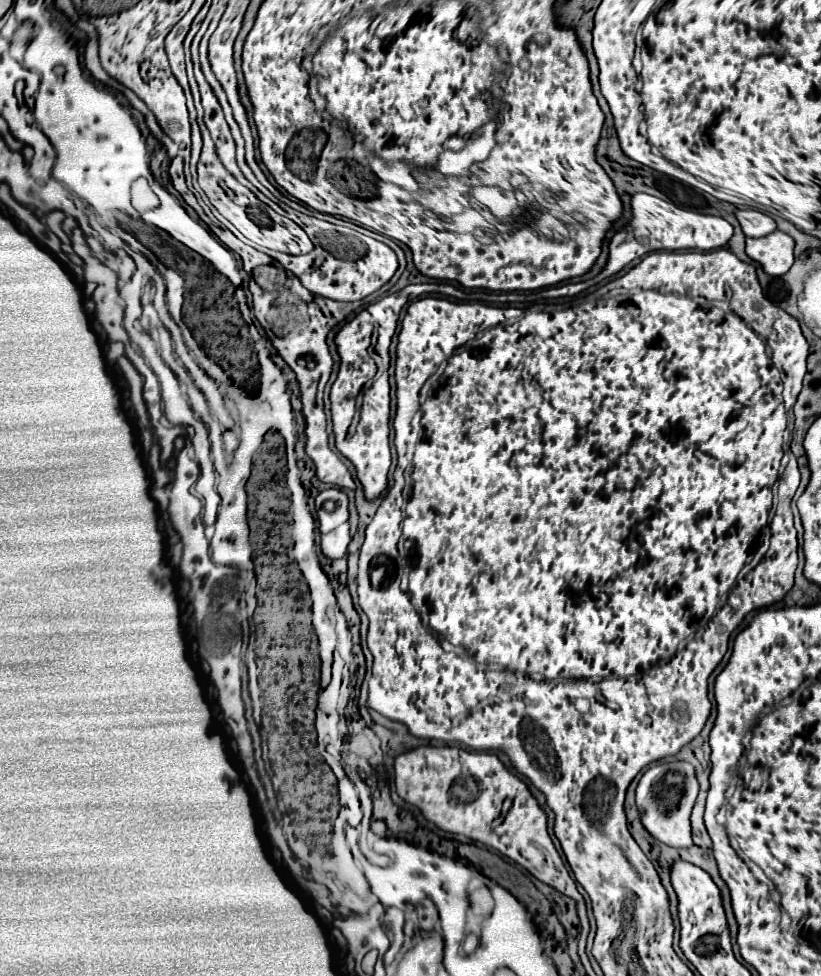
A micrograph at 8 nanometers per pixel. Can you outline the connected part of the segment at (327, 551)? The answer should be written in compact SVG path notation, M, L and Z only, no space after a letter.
M344 523L340 525L338 529L322 535L322 553L330 559L340 559L346 555L348 551L348 545L350 545L350 525Z

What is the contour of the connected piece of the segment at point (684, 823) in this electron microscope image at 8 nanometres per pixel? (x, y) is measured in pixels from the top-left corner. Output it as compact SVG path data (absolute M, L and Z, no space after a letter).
M670 761L670 763L660 763L650 767L642 775L636 787L636 807L648 835L658 843L664 843L674 849L692 847L690 813L692 813L696 795L698 795L698 779L690 763Z

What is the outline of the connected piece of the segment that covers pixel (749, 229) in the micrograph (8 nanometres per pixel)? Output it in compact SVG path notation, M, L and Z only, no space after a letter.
M738 209L736 219L744 231L746 237L764 237L776 231L776 223L772 217L756 211L756 209Z

